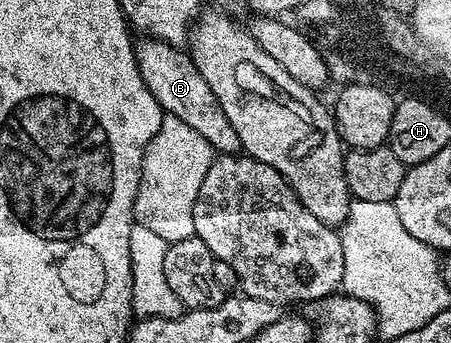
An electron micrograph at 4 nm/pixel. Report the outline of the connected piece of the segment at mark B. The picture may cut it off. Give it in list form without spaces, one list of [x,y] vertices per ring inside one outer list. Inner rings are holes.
[[[142,38],[134,45],[136,62],[148,90],[156,98],[166,116],[180,118],[180,122],[188,122],[200,138],[204,138],[214,147],[215,153],[234,154],[242,147],[240,138],[236,138],[236,130],[232,130],[232,122],[228,122],[228,114],[220,106],[216,94],[212,94],[212,86],[204,82],[204,74],[196,70],[194,61],[181,47],[166,44],[162,40]]]

